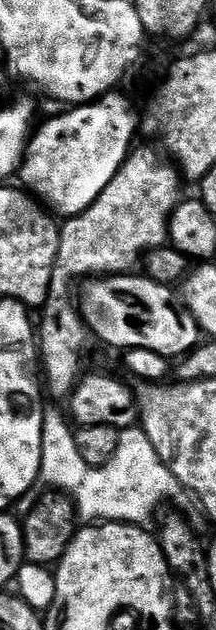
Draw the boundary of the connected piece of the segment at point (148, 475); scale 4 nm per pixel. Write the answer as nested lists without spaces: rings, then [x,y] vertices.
[[[48,405],[44,409],[39,472],[42,481],[47,481],[52,491],[62,492],[74,501],[80,519],[87,518],[83,520],[91,524],[129,522],[132,526],[146,527],[147,521],[155,513],[158,515],[170,498],[181,494],[177,476],[173,476],[161,456],[157,456],[153,444],[149,444],[149,436],[138,425],[120,430],[117,456],[113,456],[109,464],[90,466],[81,460],[81,452],[77,452],[75,443],[75,430],[69,425],[65,414],[64,418],[55,406]]]

